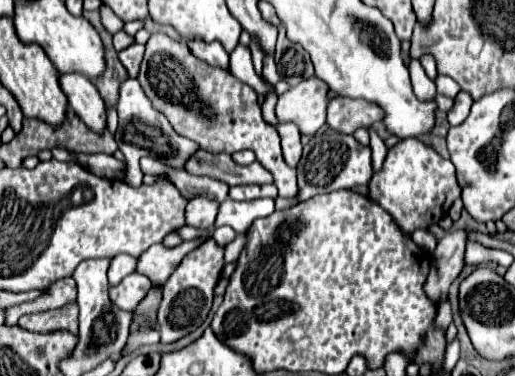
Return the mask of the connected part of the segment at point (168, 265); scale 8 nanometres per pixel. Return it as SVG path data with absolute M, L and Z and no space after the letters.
M182 242L176 248L164 248L162 244L150 246L148 252L138 258L138 272L148 276L156 288L162 288L174 268L180 264L182 256L196 246L200 246L200 242Z

